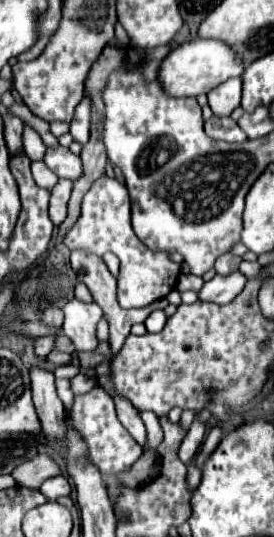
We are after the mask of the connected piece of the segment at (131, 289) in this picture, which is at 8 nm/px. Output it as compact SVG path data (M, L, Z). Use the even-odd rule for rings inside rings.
M106 174L96 178L82 198L80 218L66 232L64 244L70 250L88 250L94 254L114 252L120 260L118 304L122 308L144 308L154 300L166 298L174 290L180 276L180 266L168 258L168 252L152 252L136 238L136 234L132 234L128 206L130 198L124 184Z

